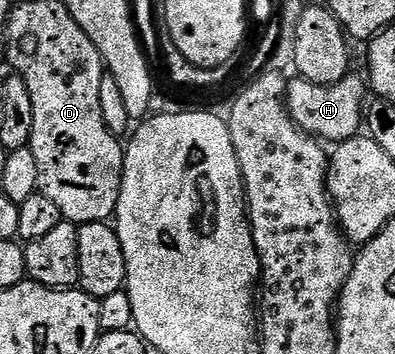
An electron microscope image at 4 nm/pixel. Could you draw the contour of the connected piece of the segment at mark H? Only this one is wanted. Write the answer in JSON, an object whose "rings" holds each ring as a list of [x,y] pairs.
{"rings":[[[349,71],[341,81],[329,85],[310,83],[305,77],[296,75],[288,83],[288,114],[298,128],[306,130],[312,137],[319,137],[324,143],[339,143],[361,132],[362,102],[369,93],[367,80],[361,74],[359,77],[356,71]]]}

